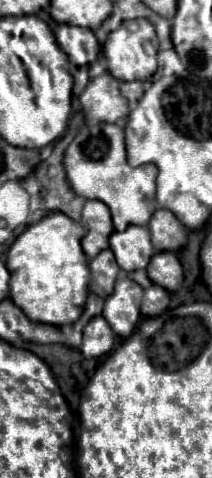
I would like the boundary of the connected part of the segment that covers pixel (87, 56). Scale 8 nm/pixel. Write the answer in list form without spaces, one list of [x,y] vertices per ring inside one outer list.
[[[59,25],[55,29],[55,39],[69,61],[73,65],[79,65],[78,71],[73,75],[73,93],[79,96],[90,80],[86,65],[98,58],[101,46],[92,30],[73,25]]]

